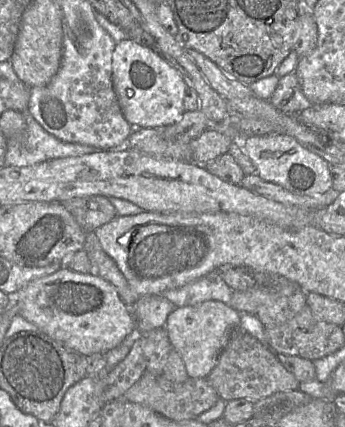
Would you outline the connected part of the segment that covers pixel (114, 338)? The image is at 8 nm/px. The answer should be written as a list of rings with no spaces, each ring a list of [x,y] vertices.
[[[66,267],[28,282],[17,292],[19,315],[33,323],[39,331],[64,346],[88,356],[107,353],[119,346],[136,329],[130,307],[121,299],[116,287],[97,273],[79,273]]]

